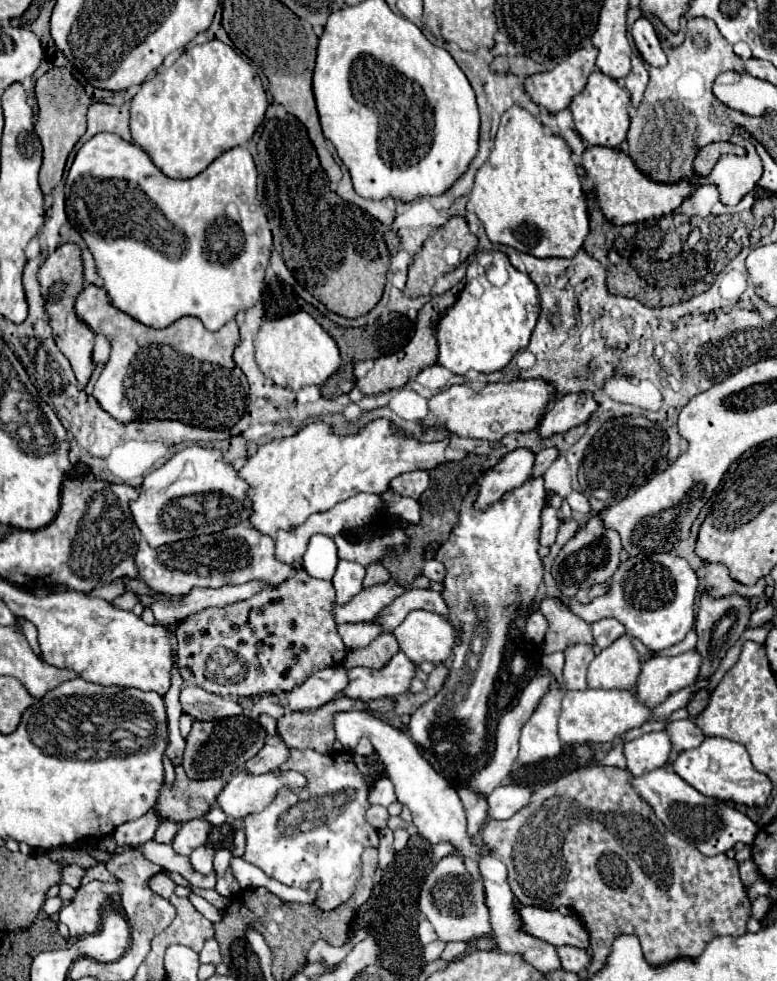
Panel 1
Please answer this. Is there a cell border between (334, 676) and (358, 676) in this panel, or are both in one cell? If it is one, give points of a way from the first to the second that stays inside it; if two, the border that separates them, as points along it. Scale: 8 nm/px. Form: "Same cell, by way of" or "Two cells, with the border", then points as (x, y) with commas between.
Two cells, with the border (342, 696), (343, 691), (346, 690), (347, 685), (349, 684), (348, 670)

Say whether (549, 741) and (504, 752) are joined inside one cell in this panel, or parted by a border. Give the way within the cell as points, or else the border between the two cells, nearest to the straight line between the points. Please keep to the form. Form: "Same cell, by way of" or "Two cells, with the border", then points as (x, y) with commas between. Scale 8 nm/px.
Two cells, with the border (516, 765), (521, 729), (531, 718), (531, 715), (534, 715), (534, 712), (538, 710), (542, 698), (553, 688)

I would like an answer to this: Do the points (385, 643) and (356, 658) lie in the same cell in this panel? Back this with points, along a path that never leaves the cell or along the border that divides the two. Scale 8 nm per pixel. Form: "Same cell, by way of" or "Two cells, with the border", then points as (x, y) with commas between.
Same cell, by way of (370, 651)

